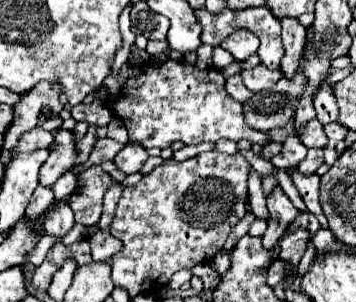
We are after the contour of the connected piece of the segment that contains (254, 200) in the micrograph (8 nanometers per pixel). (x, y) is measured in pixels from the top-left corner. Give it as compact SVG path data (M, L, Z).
M253 169L249 173L249 205L251 205L251 211L255 213L255 217L259 217L263 221L269 221L265 193L261 191L261 177L255 175Z

